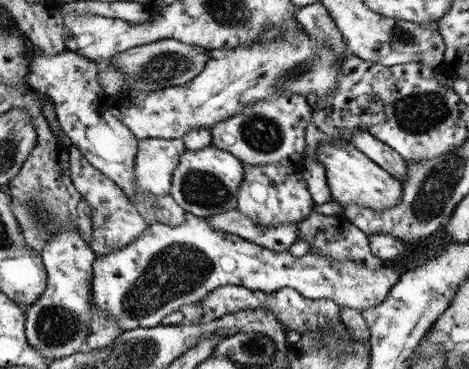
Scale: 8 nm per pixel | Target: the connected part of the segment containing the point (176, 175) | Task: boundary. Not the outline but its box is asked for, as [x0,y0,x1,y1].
[170,144,244,216]

